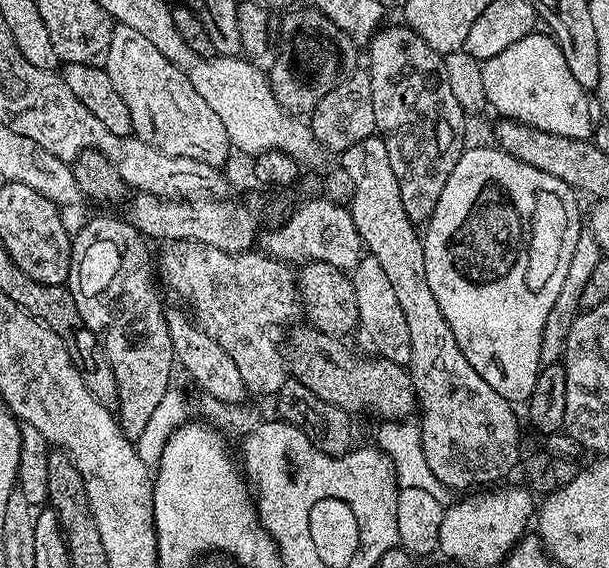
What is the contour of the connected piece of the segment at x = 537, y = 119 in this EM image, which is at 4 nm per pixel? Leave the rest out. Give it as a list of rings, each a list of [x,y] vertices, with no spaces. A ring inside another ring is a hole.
[[[542,32],[525,35],[525,39],[517,39],[513,47],[501,51],[501,55],[493,55],[493,59],[482,62],[481,79],[485,82],[488,106],[508,121],[520,121],[553,135],[586,141],[593,133],[592,98],[590,101],[588,90],[573,79],[554,37]]]

